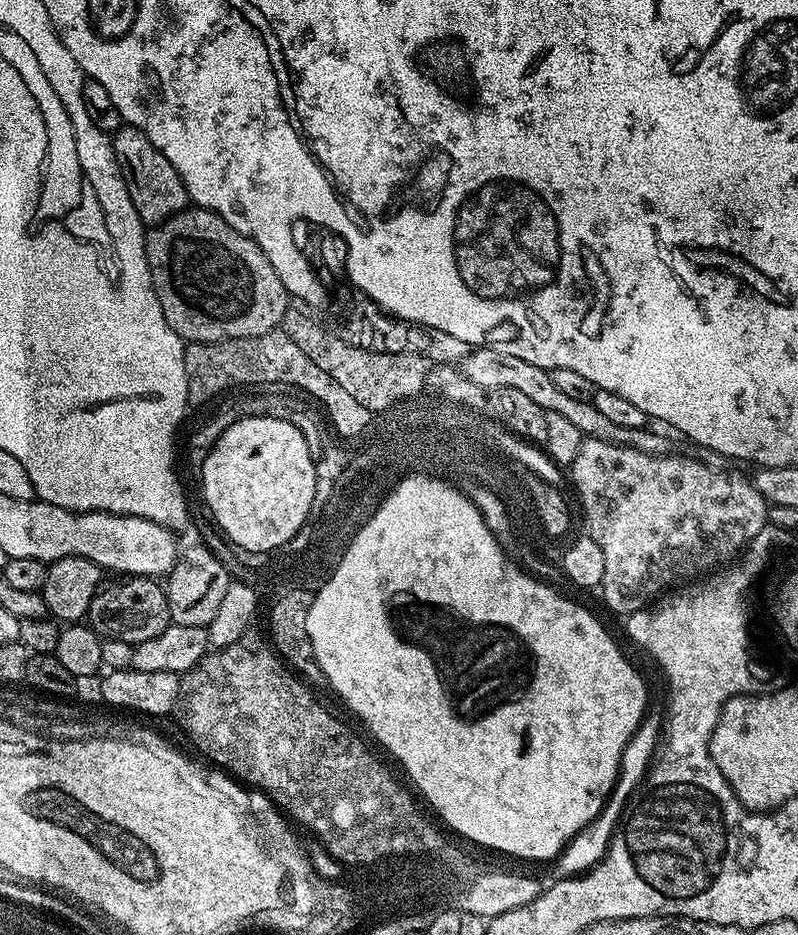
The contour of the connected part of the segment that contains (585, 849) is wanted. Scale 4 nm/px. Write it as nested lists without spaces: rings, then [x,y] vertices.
[[[656,700],[651,701],[645,712],[643,721],[639,724],[638,730],[632,735],[627,743],[626,750],[623,751],[622,762],[620,763],[620,775],[616,779],[616,785],[612,789],[607,804],[603,811],[578,835],[573,837],[568,843],[568,847],[555,859],[553,863],[555,879],[572,879],[575,876],[583,875],[589,869],[596,867],[604,858],[608,851],[608,844],[620,823],[624,810],[631,801],[632,796],[639,789],[647,777],[651,763],[655,759],[660,739],[663,733],[664,717],[666,714],[665,705]]]

